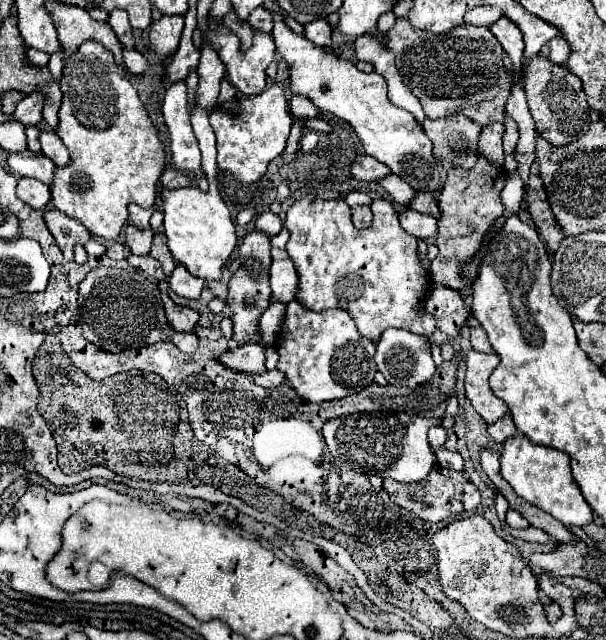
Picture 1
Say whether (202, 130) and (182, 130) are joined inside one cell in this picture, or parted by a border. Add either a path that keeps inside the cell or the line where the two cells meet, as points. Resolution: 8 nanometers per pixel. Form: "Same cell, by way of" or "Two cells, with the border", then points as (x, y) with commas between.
Two cells, with the border (190, 107), (192, 129), (199, 143), (201, 164), (209, 181), (209, 190), (201, 190), (194, 186)

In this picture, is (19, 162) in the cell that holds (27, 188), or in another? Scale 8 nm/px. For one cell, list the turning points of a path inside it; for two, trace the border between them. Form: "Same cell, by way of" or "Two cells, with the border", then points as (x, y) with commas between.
Two cells, with the border (19, 178), (27, 177), (38, 179), (38, 181), (42, 181), (43, 184), (49, 185), (49, 188), (51, 188)

